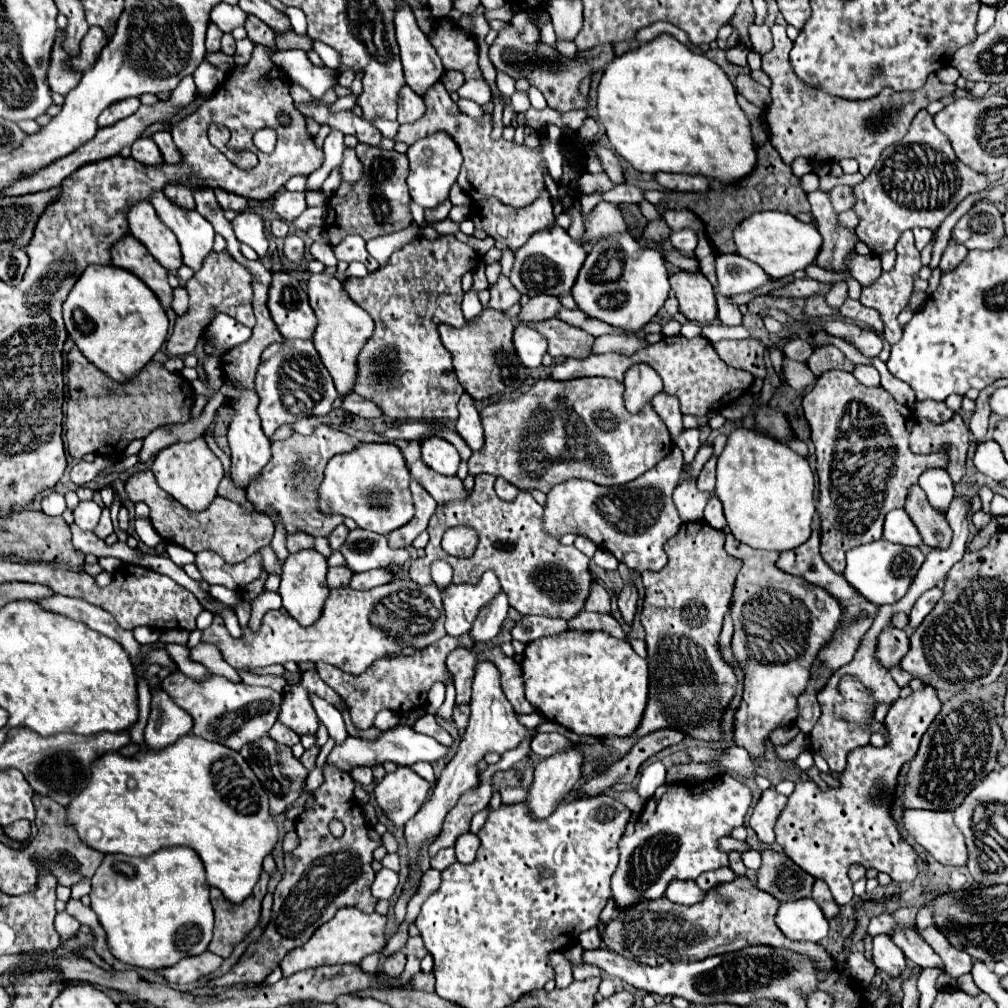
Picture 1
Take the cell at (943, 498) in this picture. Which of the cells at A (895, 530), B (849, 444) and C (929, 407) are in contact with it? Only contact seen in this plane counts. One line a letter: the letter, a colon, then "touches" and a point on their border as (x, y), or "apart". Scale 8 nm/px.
A: apart
B: touches (927, 469)
C: apart

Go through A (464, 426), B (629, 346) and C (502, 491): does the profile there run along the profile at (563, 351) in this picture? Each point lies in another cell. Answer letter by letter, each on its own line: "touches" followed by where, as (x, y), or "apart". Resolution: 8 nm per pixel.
A: apart
B: touches (591, 345)
C: apart

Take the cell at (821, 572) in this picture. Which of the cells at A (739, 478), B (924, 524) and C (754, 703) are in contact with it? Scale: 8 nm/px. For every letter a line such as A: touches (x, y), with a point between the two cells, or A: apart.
A: touches (800, 544)
B: apart
C: touches (807, 581)

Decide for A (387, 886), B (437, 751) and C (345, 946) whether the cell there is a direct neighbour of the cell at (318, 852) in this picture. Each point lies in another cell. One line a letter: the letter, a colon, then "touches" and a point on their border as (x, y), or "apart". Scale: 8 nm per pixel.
A: touches (370, 886)
B: touches (338, 767)
C: touches (324, 923)

